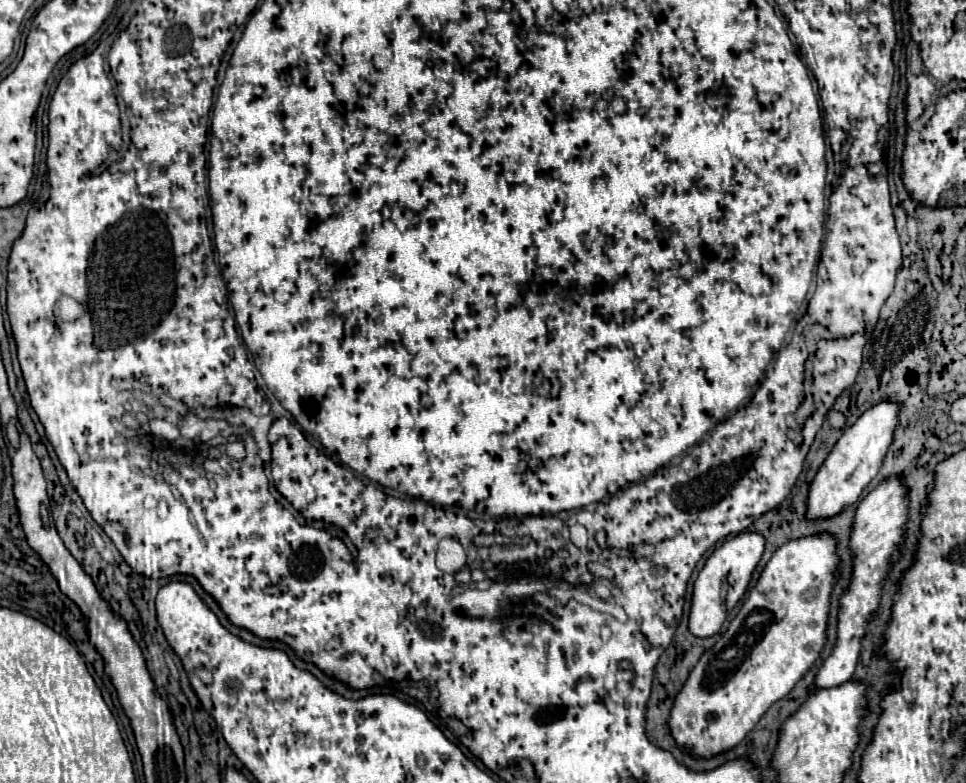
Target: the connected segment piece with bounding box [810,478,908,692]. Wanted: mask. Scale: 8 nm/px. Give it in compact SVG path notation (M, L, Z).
M888 478L878 488L874 488L856 510L856 518L852 522L850 534L850 552L852 552L852 574L848 588L838 600L838 626L836 626L836 644L830 656L822 662L820 670L814 676L814 684L810 692L840 686L848 682L854 674L856 660L860 654L860 638L866 630L868 614L876 610L880 600L882 580L894 560L898 560L896 546L902 542L902 526L906 524L906 490L900 478Z

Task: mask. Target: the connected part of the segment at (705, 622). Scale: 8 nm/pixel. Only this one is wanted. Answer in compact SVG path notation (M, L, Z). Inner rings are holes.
M744 532L734 536L732 540L726 540L720 548L716 548L710 558L706 560L704 568L700 570L696 582L694 582L694 592L692 592L692 606L690 606L690 618L688 618L688 630L698 636L698 638L708 638L720 632L726 616L728 616L728 606L726 606L726 596L722 596L722 582L726 580L730 584L730 590L738 590L740 596L750 584L752 572L756 564L760 562L764 552L764 538L754 532Z

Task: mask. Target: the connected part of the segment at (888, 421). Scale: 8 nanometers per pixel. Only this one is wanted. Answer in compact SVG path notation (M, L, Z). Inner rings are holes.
M880 402L868 408L854 426L846 428L820 470L816 472L810 490L808 490L808 504L806 504L806 518L808 520L824 520L840 514L846 506L858 502L862 490L870 484L870 480L878 474L886 450L892 442L892 432L896 428L898 404Z

